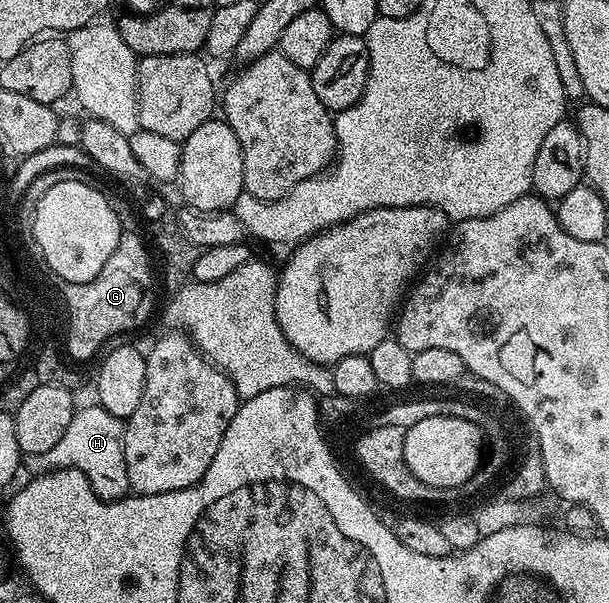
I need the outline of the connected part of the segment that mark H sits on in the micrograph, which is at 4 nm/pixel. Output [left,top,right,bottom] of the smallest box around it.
[29,404,131,502]

